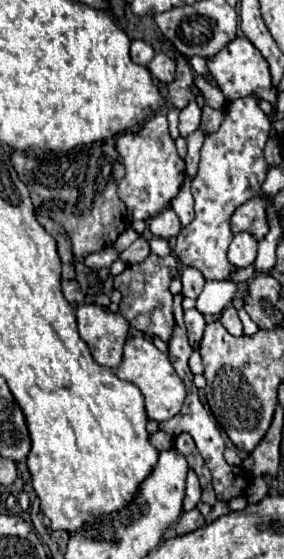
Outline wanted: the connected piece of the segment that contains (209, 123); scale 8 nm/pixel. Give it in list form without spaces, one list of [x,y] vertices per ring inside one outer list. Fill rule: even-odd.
[[[204,105],[202,109],[202,118],[201,118],[201,130],[208,134],[216,132],[222,120],[227,115],[228,110],[225,108],[224,110],[215,110],[208,105]]]

